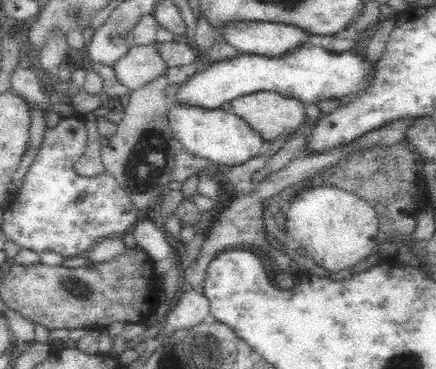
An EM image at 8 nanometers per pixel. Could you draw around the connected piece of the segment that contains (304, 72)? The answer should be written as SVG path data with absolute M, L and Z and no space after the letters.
M308 42L294 54L282 58L267 58L254 54L243 54L232 60L222 60L212 65L186 82L182 82L180 92L170 98L171 104L191 104L204 108L220 108L224 103L239 96L246 96L266 90L306 104L318 104L323 100L336 99L339 102L344 97L353 99L364 94L372 80L376 78L377 62L370 62L367 57L354 52L332 54L323 50L318 43Z

